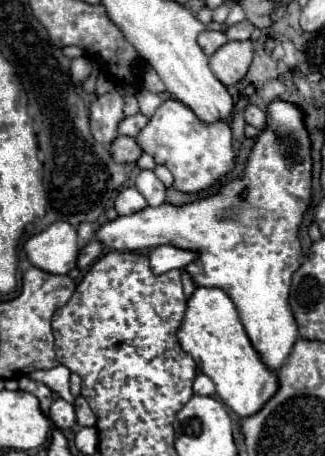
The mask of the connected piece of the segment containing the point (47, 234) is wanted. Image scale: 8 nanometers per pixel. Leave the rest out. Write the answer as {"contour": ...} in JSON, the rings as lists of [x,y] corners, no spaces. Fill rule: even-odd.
{"contour":[[[58,220],[40,234],[30,236],[24,242],[24,252],[36,268],[50,274],[68,274],[76,266],[78,256],[76,230]]]}

